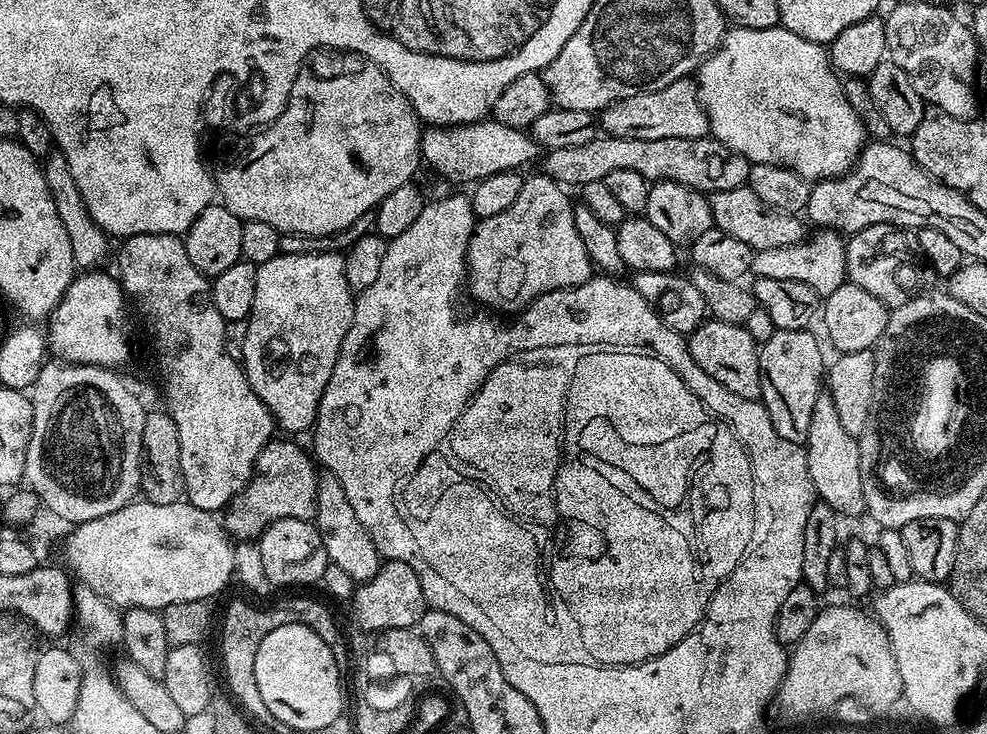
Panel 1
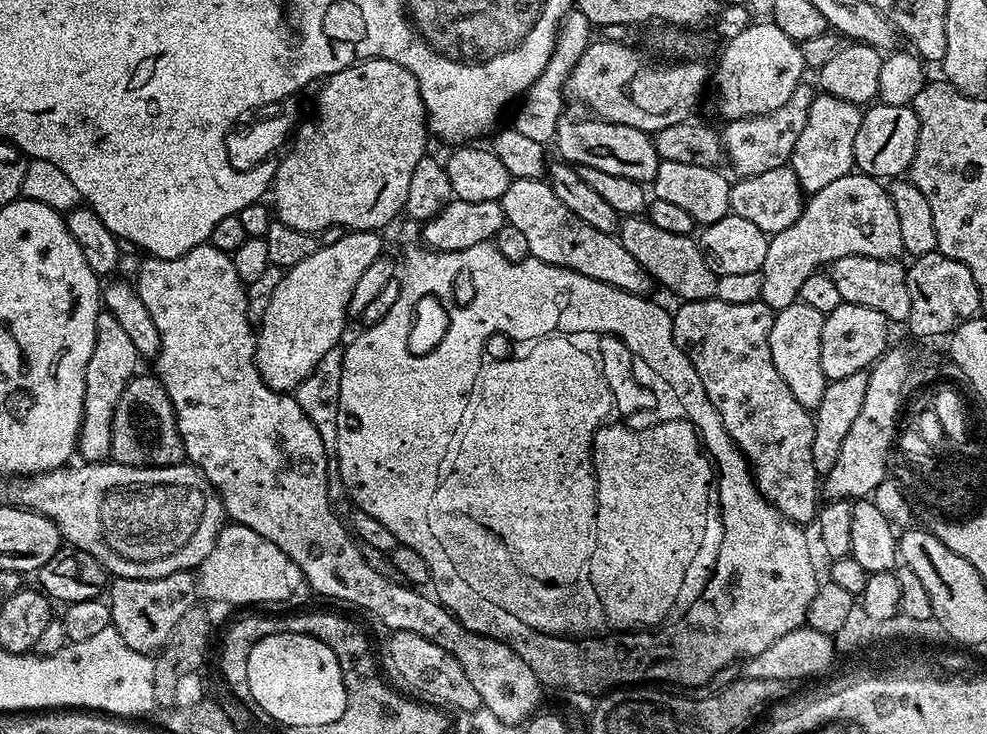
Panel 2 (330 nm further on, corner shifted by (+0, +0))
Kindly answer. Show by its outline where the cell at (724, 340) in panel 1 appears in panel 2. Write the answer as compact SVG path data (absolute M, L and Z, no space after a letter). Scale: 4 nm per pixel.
M715 298L711 300L686 300L679 306L681 307L680 309L675 309L672 312L674 338L684 348L684 352L690 358L694 370L698 370L698 378L702 378L702 386L706 390L710 402L718 410L718 414L722 418L722 422L732 440L739 445L741 452L744 453L754 473L757 488L771 504L775 505L784 516L790 517L796 524L808 526L811 520L813 523L817 519L818 509L822 504L822 480L816 471L816 463L814 462L814 430L816 429L816 422L813 413L804 408L802 402L798 402L798 398L794 398L793 391L783 381L782 374L778 372L778 366L774 364L774 358L770 352L770 326L774 315L773 308L761 299L754 302L722 302Z

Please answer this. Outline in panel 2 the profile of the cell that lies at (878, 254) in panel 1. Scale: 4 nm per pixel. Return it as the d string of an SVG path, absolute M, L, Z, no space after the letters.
M853 170L847 176L830 182L830 186L822 186L822 190L811 193L807 197L799 218L786 230L775 233L766 246L766 262L762 262L762 294L760 299L773 310L790 306L794 302L794 290L799 290L802 282L810 278L814 271L830 266L833 261L846 256L869 256L879 260L894 260L904 252L902 233L898 226L898 213L894 210L891 191L884 188L879 179L865 176L859 170Z

